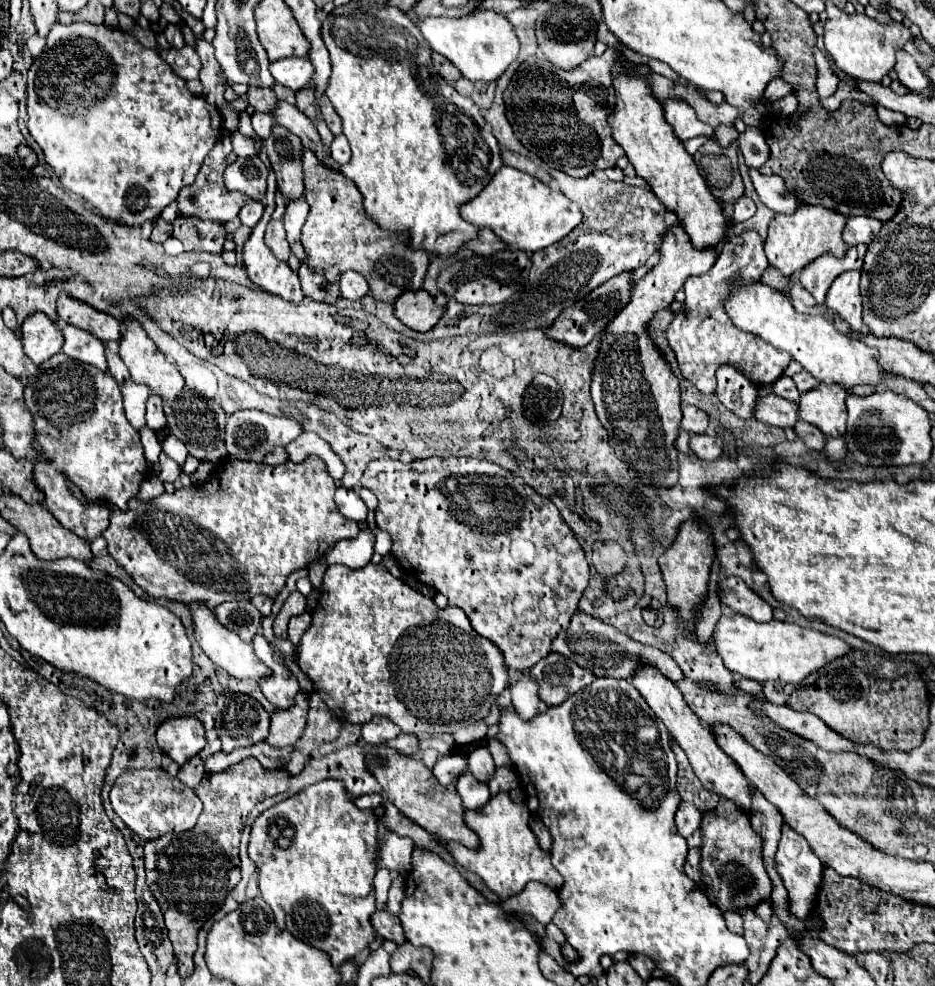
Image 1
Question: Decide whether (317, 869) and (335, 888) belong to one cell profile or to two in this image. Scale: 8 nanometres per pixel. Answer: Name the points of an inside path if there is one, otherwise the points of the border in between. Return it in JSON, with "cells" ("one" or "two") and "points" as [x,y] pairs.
{"cells":"one","points":[[323,882]]}

